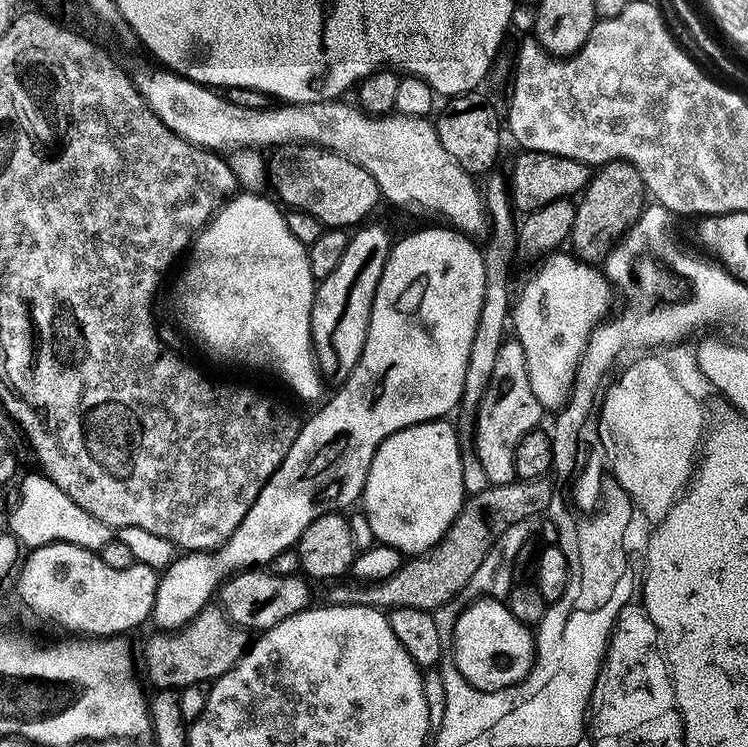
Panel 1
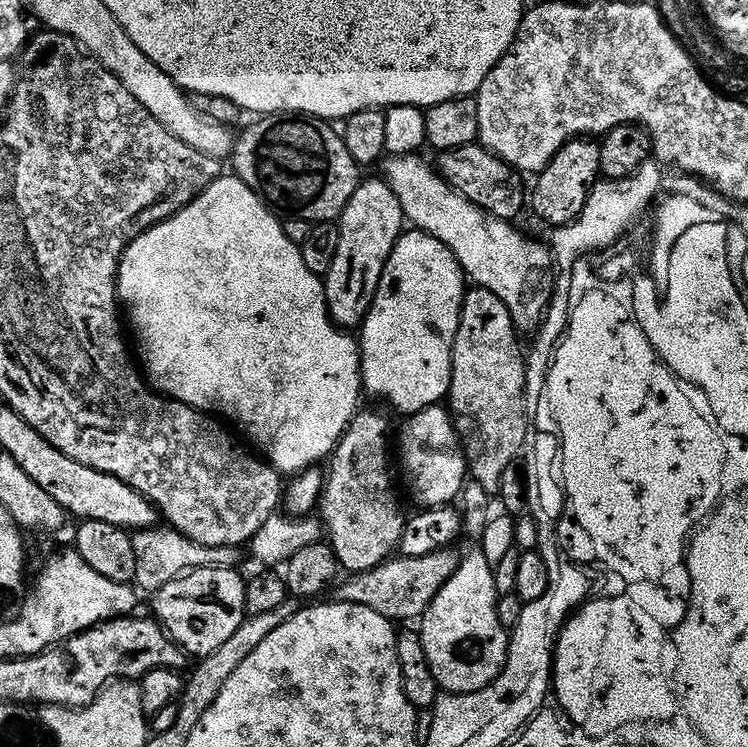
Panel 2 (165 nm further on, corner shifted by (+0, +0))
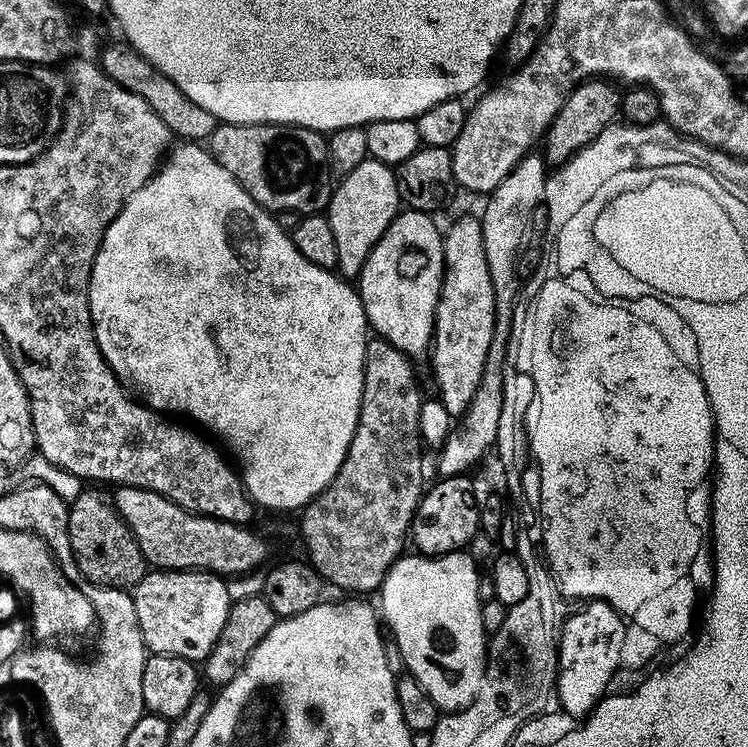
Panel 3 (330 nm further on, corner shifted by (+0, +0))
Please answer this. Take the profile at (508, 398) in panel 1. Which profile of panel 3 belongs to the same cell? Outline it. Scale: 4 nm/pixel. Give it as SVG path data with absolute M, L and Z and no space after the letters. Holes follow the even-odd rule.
M475 215L464 216L449 226L443 233L443 279L440 282L440 297L436 302L436 327L434 339L430 345L432 356L432 376L436 379L438 399L446 406L449 416L463 417L465 410L474 398L474 390L478 390L478 382L482 378L482 370L486 366L486 354L490 350L490 342L494 338L496 325L496 295L494 282L490 278L490 270L484 257L484 243L479 219Z

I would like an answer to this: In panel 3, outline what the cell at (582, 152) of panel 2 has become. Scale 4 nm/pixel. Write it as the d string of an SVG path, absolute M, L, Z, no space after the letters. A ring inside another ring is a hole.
M608 78L587 79L579 83L568 97L564 99L562 110L550 122L548 131L542 137L542 155L545 165L559 166L565 164L578 150L582 150L602 130L606 130L621 115L620 98L621 89L616 89L617 85Z

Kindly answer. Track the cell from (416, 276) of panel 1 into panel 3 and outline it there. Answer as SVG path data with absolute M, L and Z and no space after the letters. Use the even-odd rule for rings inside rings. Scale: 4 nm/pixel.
M404 210L397 214L388 229L369 248L358 277L360 301L369 329L379 339L398 346L398 350L405 352L409 358L417 358L429 351L436 327L436 302L440 297L440 282L443 279L444 252L441 229L436 229L432 219L427 212Z

